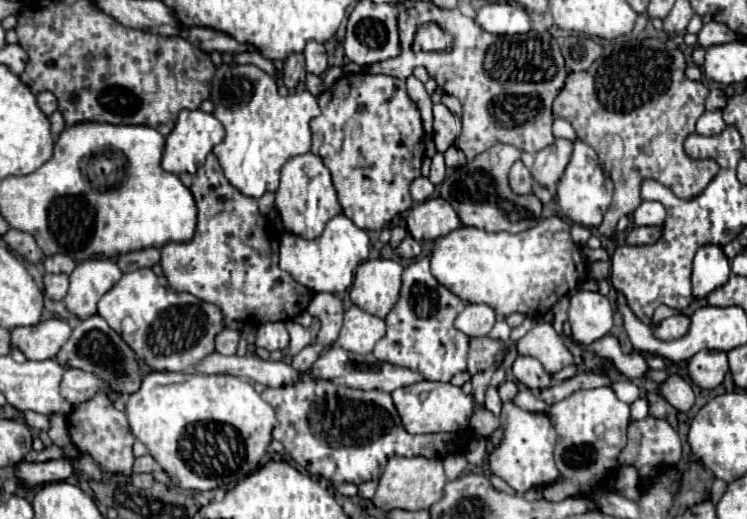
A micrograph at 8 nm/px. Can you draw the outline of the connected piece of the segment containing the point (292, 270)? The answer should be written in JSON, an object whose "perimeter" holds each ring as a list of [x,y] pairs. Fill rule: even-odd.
{"perimeter":[[[336,215],[326,223],[320,237],[308,241],[294,233],[284,233],[280,239],[280,267],[288,271],[300,285],[316,293],[342,293],[352,285],[356,267],[370,255],[370,237],[356,227],[346,215]]]}

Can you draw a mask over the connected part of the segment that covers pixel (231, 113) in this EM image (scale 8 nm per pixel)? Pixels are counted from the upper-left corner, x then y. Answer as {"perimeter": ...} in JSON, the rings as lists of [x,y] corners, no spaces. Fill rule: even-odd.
{"perimeter":[[[224,63],[216,69],[210,99],[216,105],[214,117],[226,127],[226,139],[214,147],[226,179],[238,191],[256,199],[266,191],[278,191],[282,165],[310,151],[312,133],[308,123],[320,115],[316,97],[308,91],[280,95],[276,81],[256,65],[228,67]]]}

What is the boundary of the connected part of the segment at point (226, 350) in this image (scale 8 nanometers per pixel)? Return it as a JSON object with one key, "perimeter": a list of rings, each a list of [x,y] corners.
{"perimeter":[[[224,329],[218,337],[216,337],[216,351],[220,355],[234,355],[238,349],[238,341],[240,341],[240,331],[232,331],[232,329]]]}

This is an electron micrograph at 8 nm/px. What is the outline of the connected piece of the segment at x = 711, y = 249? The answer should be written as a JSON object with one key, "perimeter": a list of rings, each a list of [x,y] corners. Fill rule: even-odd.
{"perimeter":[[[704,245],[694,257],[692,287],[694,297],[706,297],[710,291],[722,287],[730,275],[730,261],[720,245]]]}

